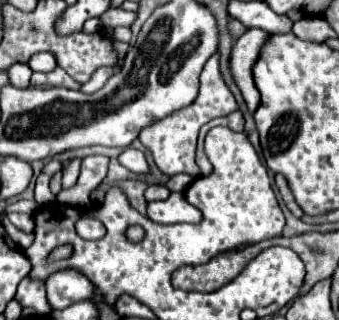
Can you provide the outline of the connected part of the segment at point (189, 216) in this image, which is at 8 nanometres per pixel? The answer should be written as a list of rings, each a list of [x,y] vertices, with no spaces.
[[[172,192],[168,200],[148,202],[148,218],[159,224],[191,223],[202,220],[202,212],[186,202],[186,198],[178,192]]]

